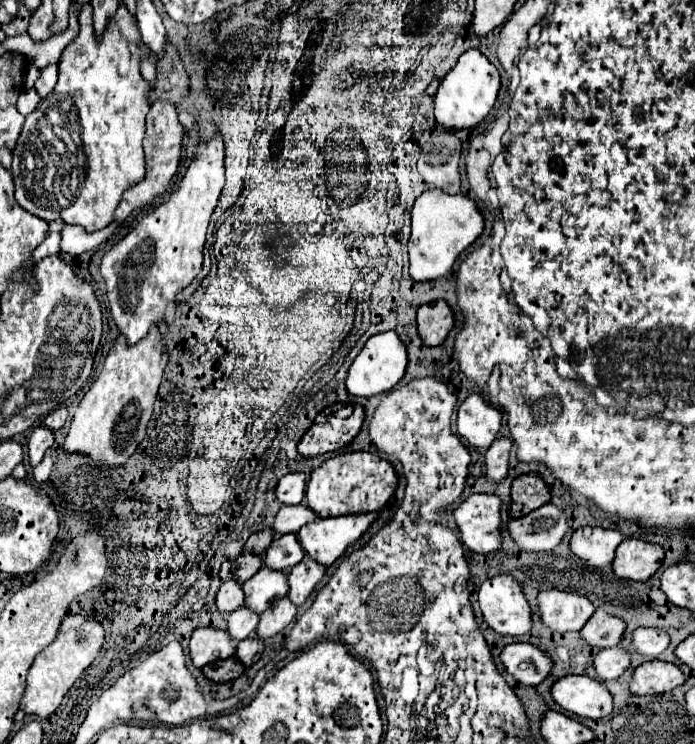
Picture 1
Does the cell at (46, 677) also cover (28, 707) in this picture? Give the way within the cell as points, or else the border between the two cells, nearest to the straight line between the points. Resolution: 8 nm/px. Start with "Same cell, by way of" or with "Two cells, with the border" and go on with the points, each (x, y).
Same cell, by way of (38, 701)

